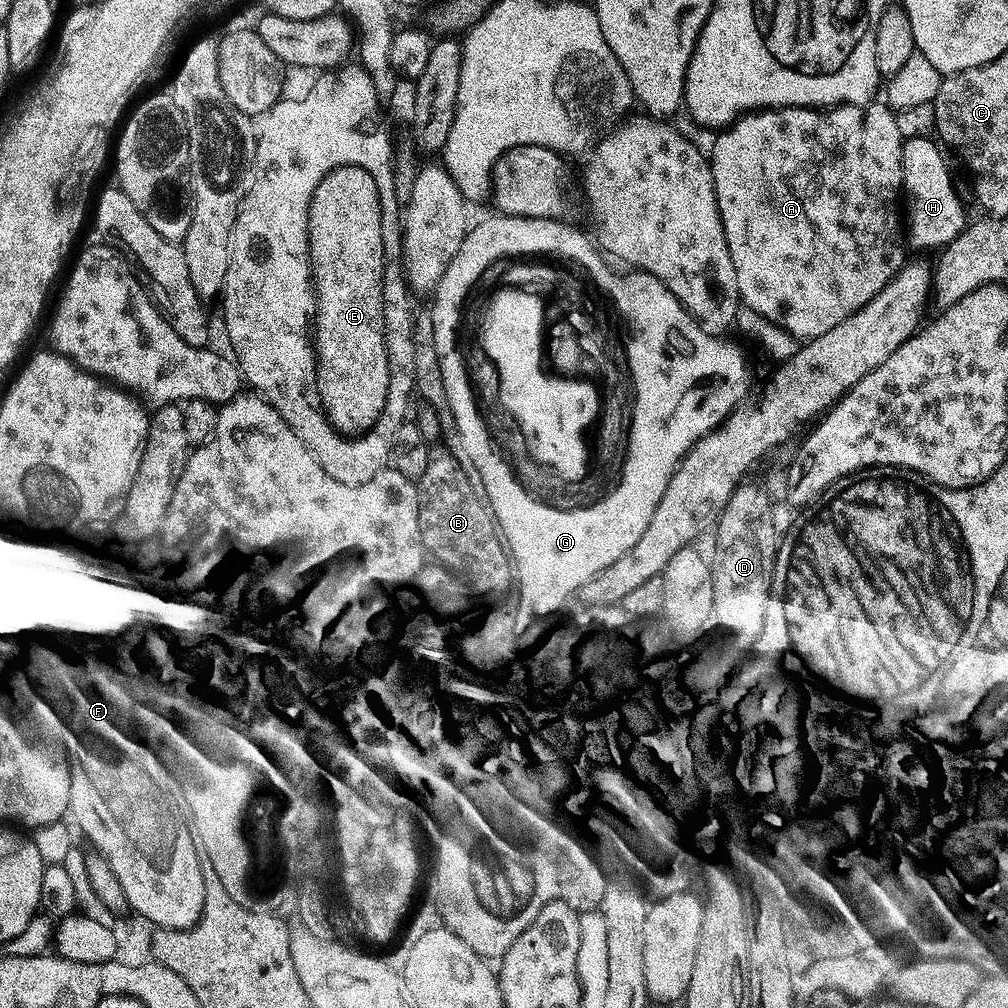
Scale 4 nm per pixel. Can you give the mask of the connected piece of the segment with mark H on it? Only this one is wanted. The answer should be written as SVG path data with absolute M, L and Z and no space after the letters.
M914 138L904 145L904 191L906 240L920 252L943 250L952 244L970 223L964 204L956 193L945 149L935 139Z

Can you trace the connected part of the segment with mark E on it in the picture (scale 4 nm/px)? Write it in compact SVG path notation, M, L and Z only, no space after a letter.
M335 168L318 186L310 202L309 250L316 286L316 385L328 421L341 436L367 436L386 410L390 394L390 358L387 354L383 312L384 231L378 182L364 169Z

